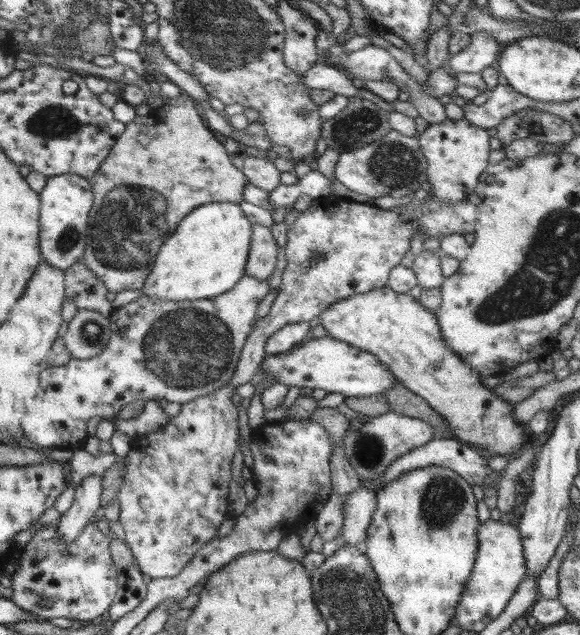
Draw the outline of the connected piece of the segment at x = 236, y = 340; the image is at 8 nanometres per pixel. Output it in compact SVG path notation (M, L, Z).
M245 274L231 290L210 299L173 301L142 295L125 306L113 308L108 318L111 336L101 355L88 360L72 358L66 366L44 367L37 395L26 407L23 436L36 448L51 447L59 454L69 454L85 442L87 422L91 418L113 417L115 420L123 406L135 400L165 399L185 404L225 387L233 379L246 338L253 328L251 322L256 316L257 306L269 292L268 280L261 282Z

